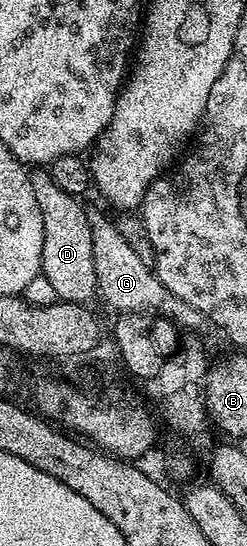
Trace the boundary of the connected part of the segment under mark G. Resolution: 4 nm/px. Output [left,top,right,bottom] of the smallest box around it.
[94,224,202,329]

